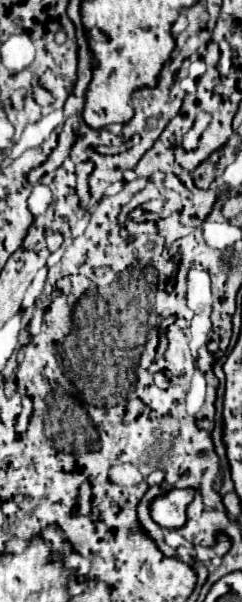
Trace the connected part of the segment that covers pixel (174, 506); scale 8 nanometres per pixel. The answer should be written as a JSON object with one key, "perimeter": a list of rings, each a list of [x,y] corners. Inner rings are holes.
{"perimeter":[[[170,490],[162,496],[156,496],[150,502],[150,516],[162,528],[180,528],[184,522],[184,502],[190,502],[194,492],[186,490]]]}

